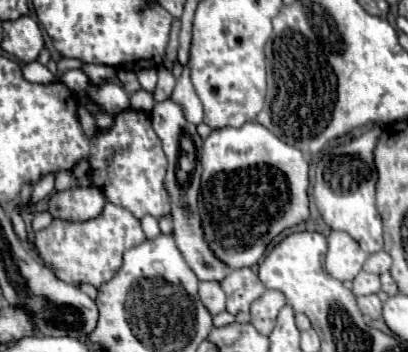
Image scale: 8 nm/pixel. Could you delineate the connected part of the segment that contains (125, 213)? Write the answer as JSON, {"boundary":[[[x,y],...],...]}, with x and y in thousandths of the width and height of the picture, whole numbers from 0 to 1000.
{"boundary":[[[257,580],[257,597],[233,625],[213,631],[154,631],[145,619],[130,625],[120,648],[91,659],[86,705],[100,727],[100,744],[135,767],[135,778],[150,795],[179,813],[213,801],[238,818],[252,801],[262,801],[297,756],[306,710],[341,699],[350,682],[355,665],[346,653],[346,631],[326,608],[316,608],[316,597],[282,580]]]}

